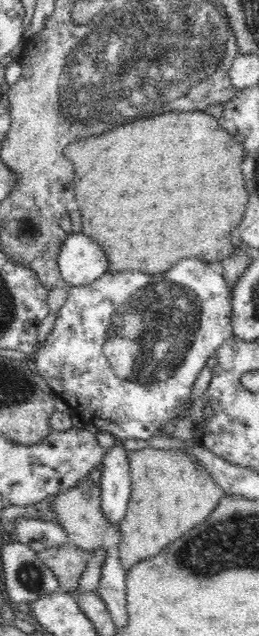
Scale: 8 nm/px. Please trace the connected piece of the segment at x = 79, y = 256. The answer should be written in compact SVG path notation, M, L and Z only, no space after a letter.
M72 233L60 245L58 266L61 282L71 286L87 285L108 271L103 249L83 233Z

